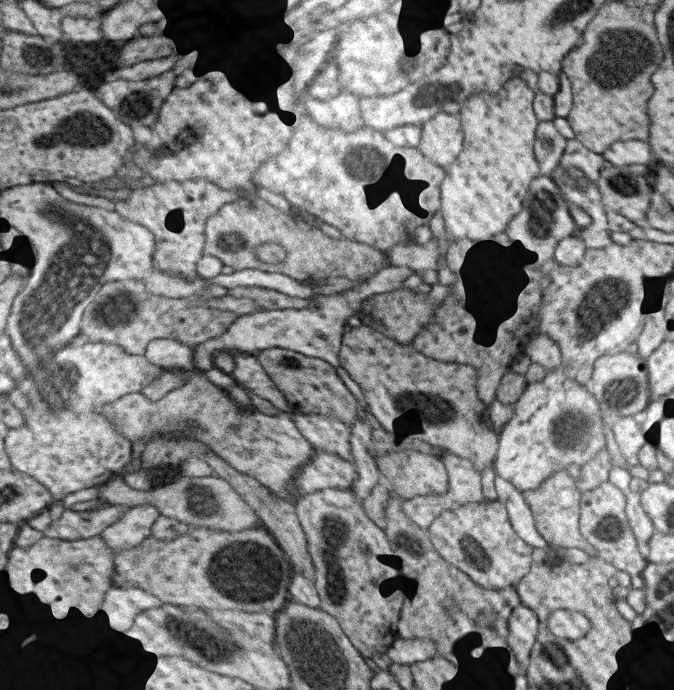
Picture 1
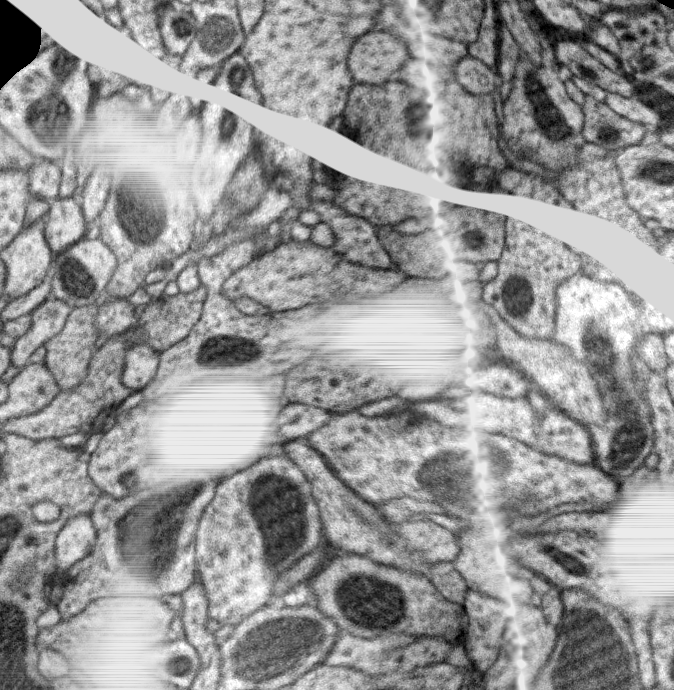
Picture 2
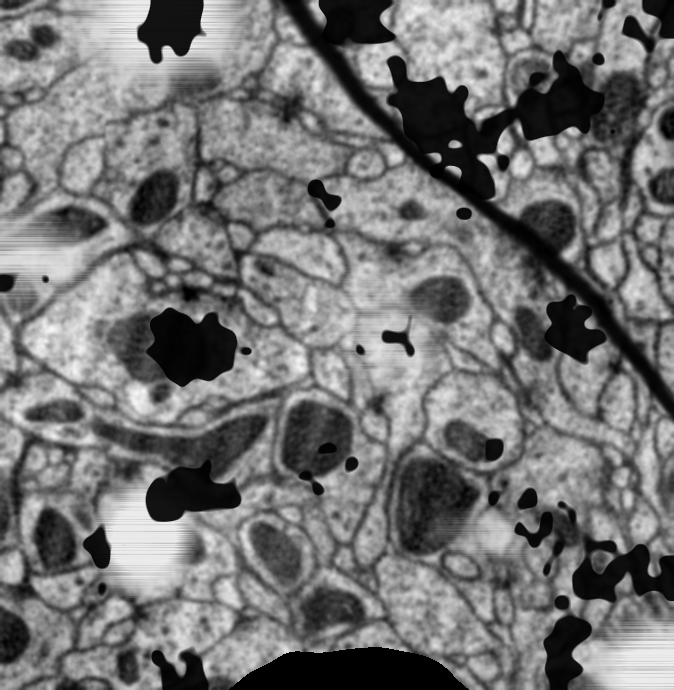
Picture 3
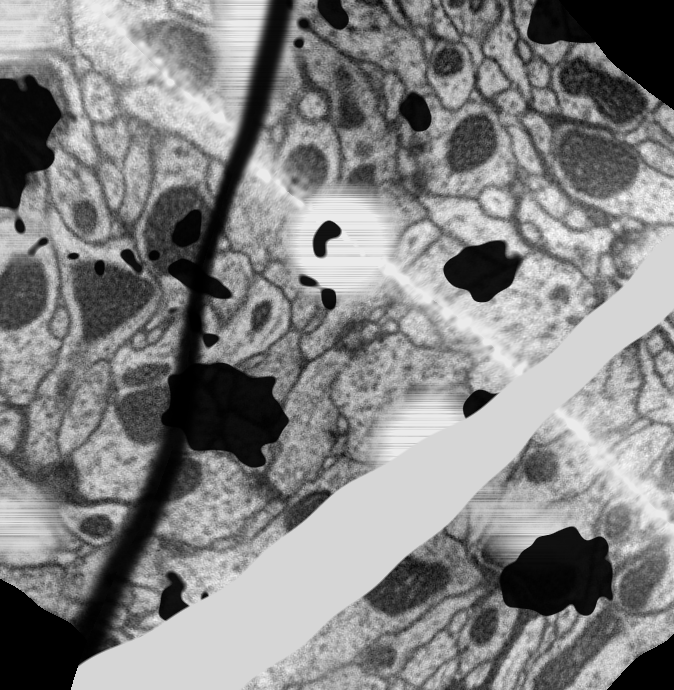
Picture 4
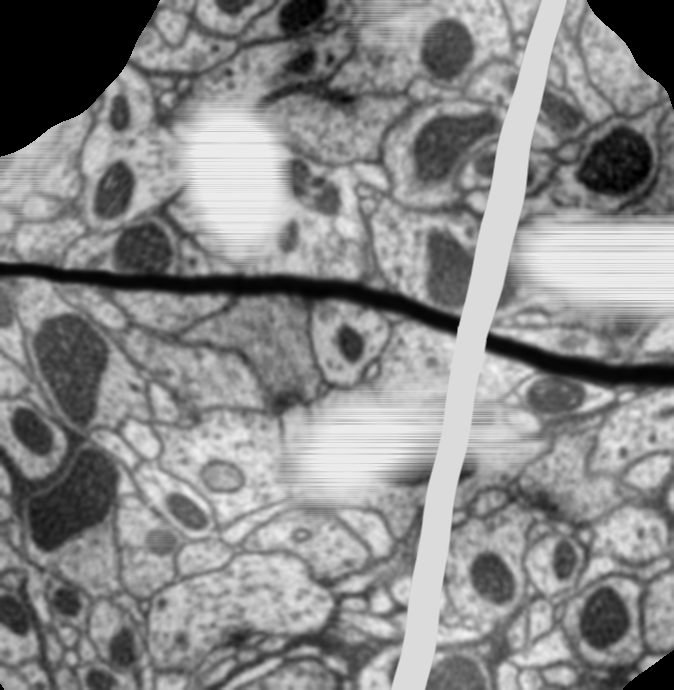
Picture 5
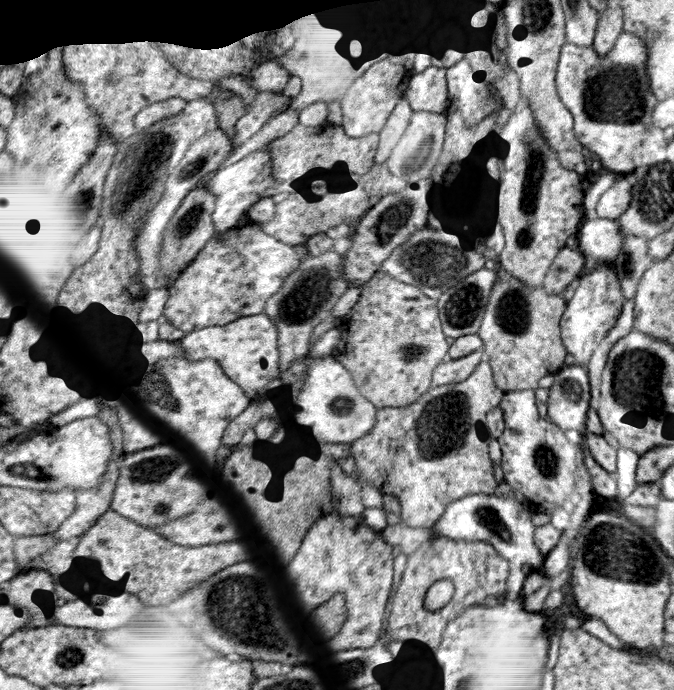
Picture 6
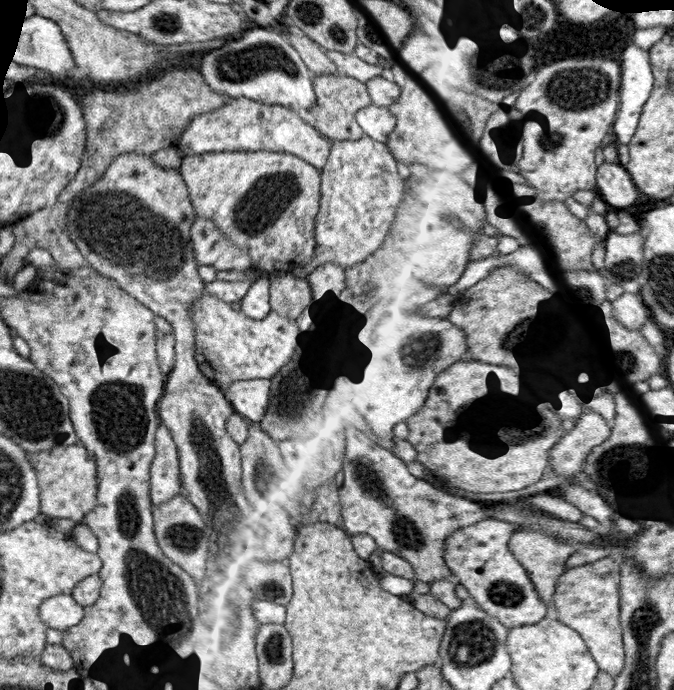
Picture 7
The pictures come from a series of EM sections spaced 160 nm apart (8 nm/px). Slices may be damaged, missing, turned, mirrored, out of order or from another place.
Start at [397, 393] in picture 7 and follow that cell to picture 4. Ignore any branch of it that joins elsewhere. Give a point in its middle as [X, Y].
[262, 319]

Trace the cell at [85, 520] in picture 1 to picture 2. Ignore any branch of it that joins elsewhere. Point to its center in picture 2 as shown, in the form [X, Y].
[419, 458]

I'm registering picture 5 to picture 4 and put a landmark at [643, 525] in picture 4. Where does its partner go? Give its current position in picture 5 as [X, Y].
[66, 633]

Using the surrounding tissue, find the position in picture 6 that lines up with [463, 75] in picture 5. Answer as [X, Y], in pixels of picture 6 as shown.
[121, 198]

